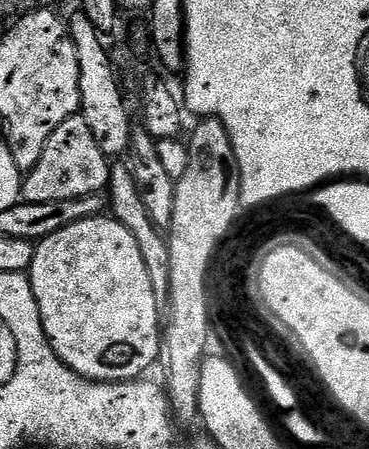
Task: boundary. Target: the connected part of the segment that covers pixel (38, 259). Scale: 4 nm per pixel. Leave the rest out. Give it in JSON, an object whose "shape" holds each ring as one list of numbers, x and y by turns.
{"shape":[[111,215,88,217,71,223,71,227,63,227,63,231,55,231,55,235,47,235,42,241,36,242,35,259,27,274,31,287,35,291,35,303,39,303,39,315,43,323,43,331,59,359,71,371,83,375,88,381,136,381,144,378,149,368,158,364,161,356,162,318,157,318,159,302,155,299,155,291,151,287,151,278,147,275,147,266,143,263,143,254,139,251,139,243,135,243,135,235,123,227]]}

